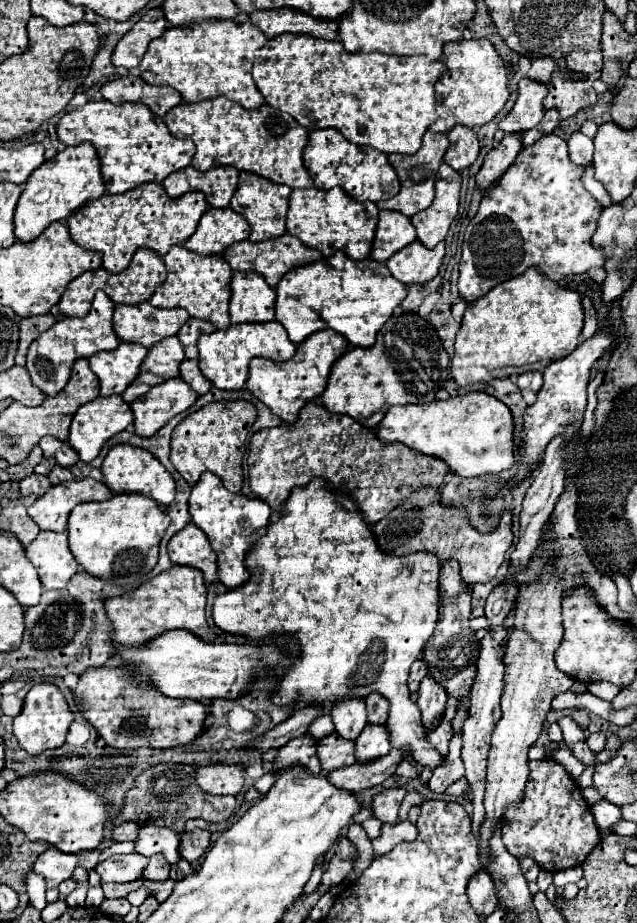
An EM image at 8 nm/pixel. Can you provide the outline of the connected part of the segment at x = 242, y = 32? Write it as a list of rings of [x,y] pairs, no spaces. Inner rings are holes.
[[[245,13],[225,21],[199,21],[185,27],[169,27],[161,37],[151,41],[139,71],[143,81],[151,85],[171,85],[187,103],[225,95],[245,109],[257,109],[263,105],[263,95],[251,77],[251,67],[255,53],[265,43],[267,37]]]

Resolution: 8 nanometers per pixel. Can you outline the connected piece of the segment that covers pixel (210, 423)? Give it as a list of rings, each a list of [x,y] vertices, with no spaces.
[[[213,401],[199,411],[187,415],[171,435],[171,463],[181,473],[181,477],[195,485],[205,471],[215,473],[223,479],[223,485],[231,493],[239,493],[243,485],[241,459],[245,455],[245,441],[251,425],[257,419],[257,411],[247,401]]]

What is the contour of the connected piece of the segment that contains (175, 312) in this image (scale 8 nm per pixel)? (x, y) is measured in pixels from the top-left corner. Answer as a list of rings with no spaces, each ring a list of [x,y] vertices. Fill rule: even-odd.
[[[149,301],[143,305],[115,305],[113,329],[121,341],[151,349],[163,337],[177,335],[187,319],[185,309],[155,309]]]

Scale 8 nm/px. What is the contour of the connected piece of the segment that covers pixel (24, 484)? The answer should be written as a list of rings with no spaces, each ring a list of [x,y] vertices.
[[[31,473],[23,481],[19,481],[19,487],[21,487],[21,495],[23,497],[27,497],[27,495],[45,495],[47,489],[51,487],[51,483],[49,483],[47,475]]]

